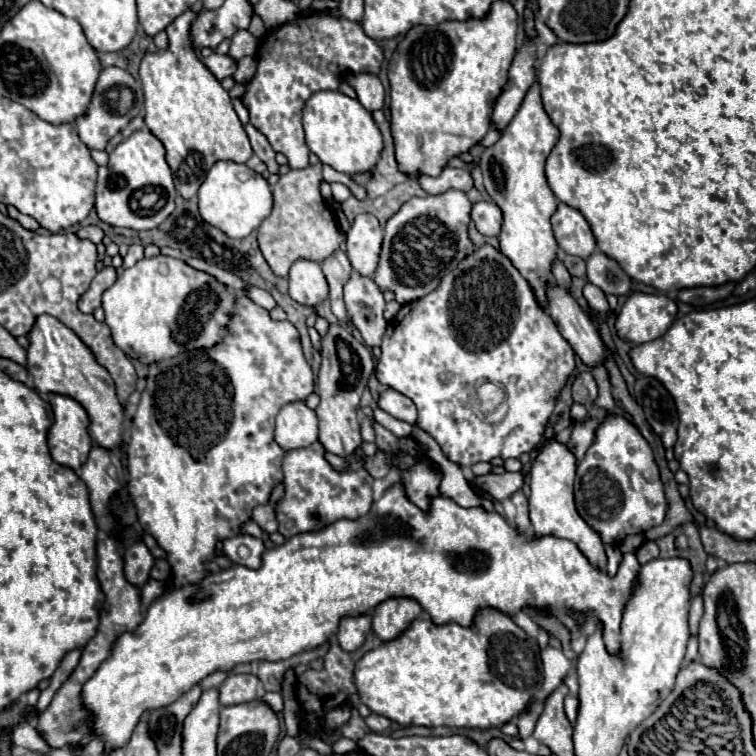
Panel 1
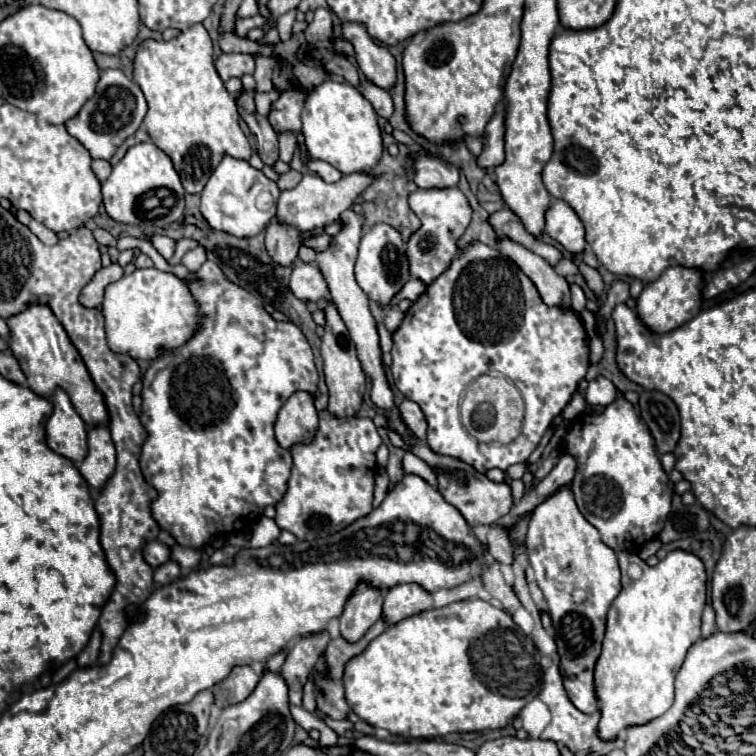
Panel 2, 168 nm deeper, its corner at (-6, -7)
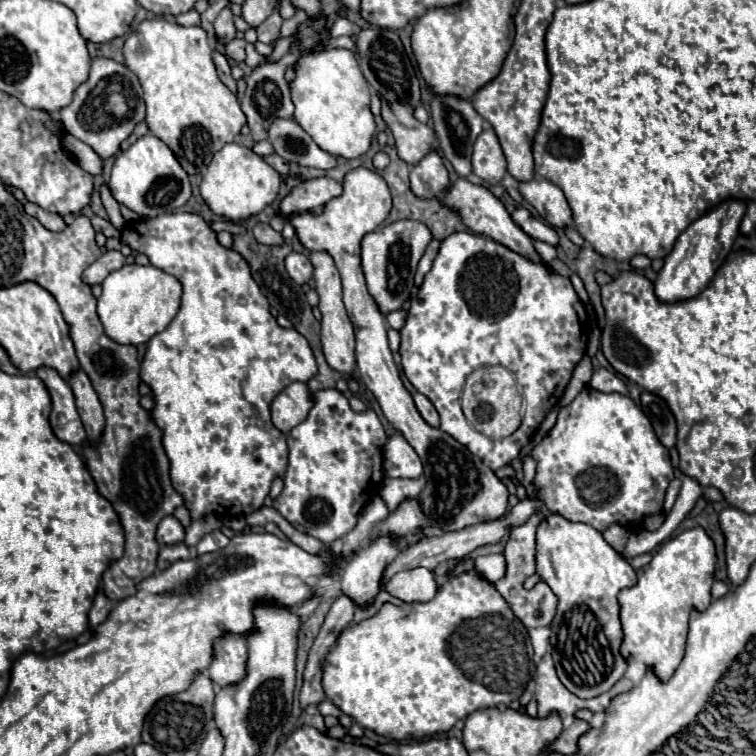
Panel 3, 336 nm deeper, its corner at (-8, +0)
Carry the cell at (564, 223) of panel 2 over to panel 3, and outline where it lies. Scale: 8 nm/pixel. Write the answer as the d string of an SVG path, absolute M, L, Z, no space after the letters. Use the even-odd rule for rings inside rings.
M534 178L530 182L520 184L520 192L524 200L530 202L538 210L542 220L548 222L550 226L556 228L572 226L572 210L568 206L564 192L556 184Z

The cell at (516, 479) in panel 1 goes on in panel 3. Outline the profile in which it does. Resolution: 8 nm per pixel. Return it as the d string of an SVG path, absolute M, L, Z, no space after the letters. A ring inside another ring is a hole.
M356 168L344 178L344 194L340 198L332 198L320 216L314 214L298 214L290 218L296 228L296 234L302 246L308 252L326 252L334 258L336 268L342 278L342 292L348 316L354 324L356 334L356 364L364 386L376 396L386 420L394 426L398 434L406 438L406 442L416 450L424 464L426 486L422 488L418 500L424 508L426 520L432 530L462 530L464 526L472 526L478 522L488 522L500 518L508 510L508 490L498 480L498 476L482 464L466 446L456 442L450 434L428 426L414 402L410 392L404 388L398 368L392 360L392 352L388 348L386 338L386 318L378 310L374 298L368 294L364 274L360 270L360 238L366 232L376 230L388 210L392 208L390 192L386 182L368 168Z

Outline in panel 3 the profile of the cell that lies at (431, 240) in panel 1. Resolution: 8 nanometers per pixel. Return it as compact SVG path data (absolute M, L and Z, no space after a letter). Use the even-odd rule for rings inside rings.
M434 150L428 154L420 164L410 168L410 190L414 196L428 200L432 196L438 196L444 192L444 188L450 184L448 170L442 164L442 158Z

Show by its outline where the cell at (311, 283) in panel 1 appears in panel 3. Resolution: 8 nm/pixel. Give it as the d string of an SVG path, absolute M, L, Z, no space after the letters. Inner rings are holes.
M300 252L288 254L288 258L286 258L286 270L288 270L290 278L296 284L306 284L312 278L312 274L314 274L314 266L312 266L310 258L304 256L304 254L300 254Z

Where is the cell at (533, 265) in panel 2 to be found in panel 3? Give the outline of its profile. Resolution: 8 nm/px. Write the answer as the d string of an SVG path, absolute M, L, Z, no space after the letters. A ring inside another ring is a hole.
M458 178L458 180L454 182L454 186L446 192L444 204L454 206L454 208L460 212L462 222L464 222L472 232L484 234L484 236L500 242L502 246L518 252L520 256L524 256L524 258L528 258L528 260L532 260L532 262L536 262L536 264L542 264L542 266L546 266L550 272L554 272L554 268L536 252L532 238L530 238L528 234L524 234L518 224L514 224L514 220L510 218L510 214L508 214L508 210L504 208L504 204L502 204L488 188L482 188L480 184L474 184L474 182L470 182L470 180L466 180L466 178Z

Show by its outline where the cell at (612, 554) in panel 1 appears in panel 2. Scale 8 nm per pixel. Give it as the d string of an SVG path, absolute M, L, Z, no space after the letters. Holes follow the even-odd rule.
M674 549L654 567L648 566L636 553L618 551L617 558L622 569L622 593L614 599L608 611L602 655L594 671L596 695L602 711L602 739L614 739L622 729L648 723L670 709L674 701L674 675L684 663L688 647L700 639L700 619L706 605L706 569L694 553Z

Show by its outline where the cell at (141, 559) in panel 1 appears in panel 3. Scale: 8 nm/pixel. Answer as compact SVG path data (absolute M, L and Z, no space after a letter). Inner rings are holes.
M168 516L160 522L158 532L156 532L156 540L160 546L172 546L184 540L184 528L180 526L180 522L174 516Z

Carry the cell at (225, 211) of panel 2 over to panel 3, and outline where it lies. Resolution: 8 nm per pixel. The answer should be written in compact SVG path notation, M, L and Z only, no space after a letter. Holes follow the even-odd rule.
M236 142L226 144L218 150L208 164L208 170L200 184L202 200L210 206L216 216L222 216L232 222L246 222L258 216L266 206L270 206L280 190L280 174L264 162L250 148L240 146Z

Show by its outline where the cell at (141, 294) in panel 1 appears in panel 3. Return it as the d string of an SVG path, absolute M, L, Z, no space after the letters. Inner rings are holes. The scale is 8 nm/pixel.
M126 264L120 270L114 270L102 282L102 296L98 298L98 316L104 324L106 334L118 344L146 344L152 336L164 330L172 318L178 314L182 298L182 284L162 272L160 268L148 264Z

